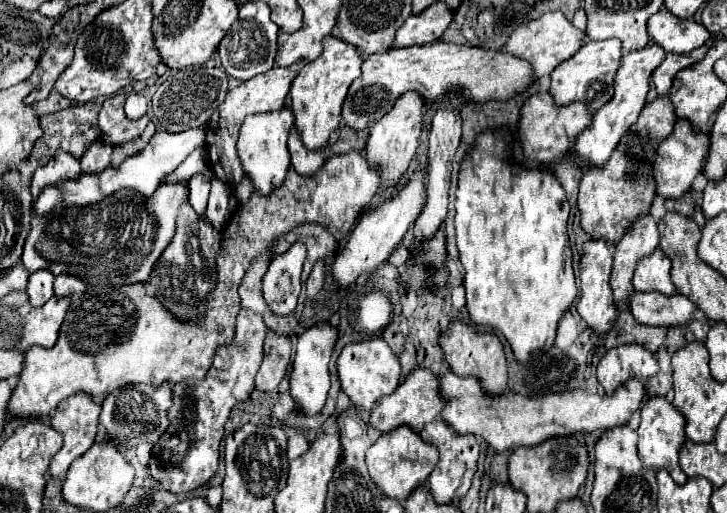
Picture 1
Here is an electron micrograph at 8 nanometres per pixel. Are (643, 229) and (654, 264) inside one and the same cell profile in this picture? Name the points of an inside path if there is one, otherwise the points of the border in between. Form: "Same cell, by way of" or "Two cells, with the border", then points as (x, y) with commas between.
Two cells, with the border (635, 292), (632, 280), (638, 262), (652, 254), (659, 247)

